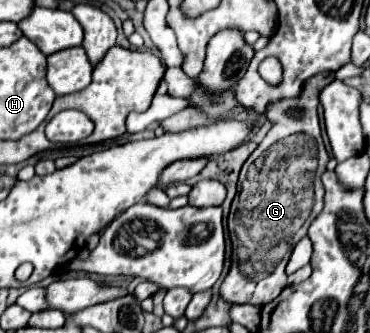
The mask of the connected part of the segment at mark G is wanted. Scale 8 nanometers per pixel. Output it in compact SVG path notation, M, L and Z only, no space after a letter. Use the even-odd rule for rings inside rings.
M323 72L323 76L313 76L313 80L305 84L299 98L285 98L267 107L265 116L273 121L273 128L257 148L257 152L263 154L253 164L243 168L245 174L239 184L237 206L233 210L233 226L239 226L239 230L233 232L235 244L239 244L239 240L245 242L235 254L231 272L221 284L221 296L229 304L253 304L261 308L269 300L275 300L287 286L285 266L289 262L289 256L295 244L307 234L311 220L321 210L323 184L319 180L319 174L325 172L329 154L321 140L317 104L319 90L333 78L335 74L331 72ZM289 108L301 108L301 118L287 116Z

